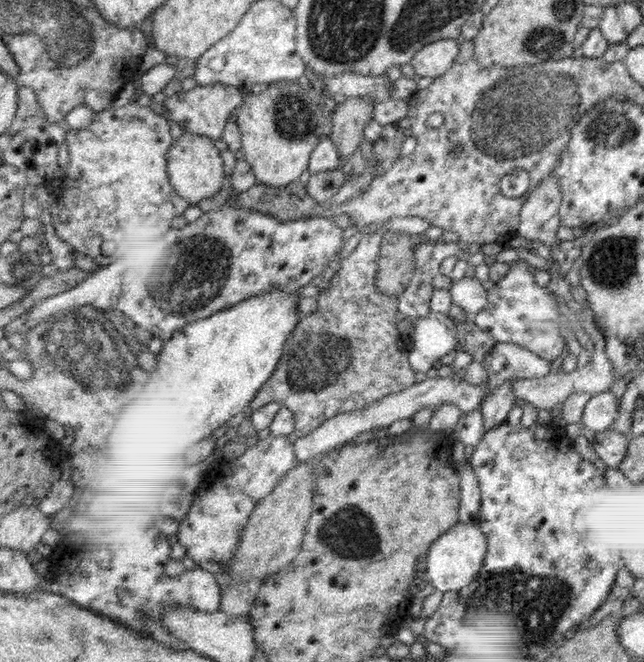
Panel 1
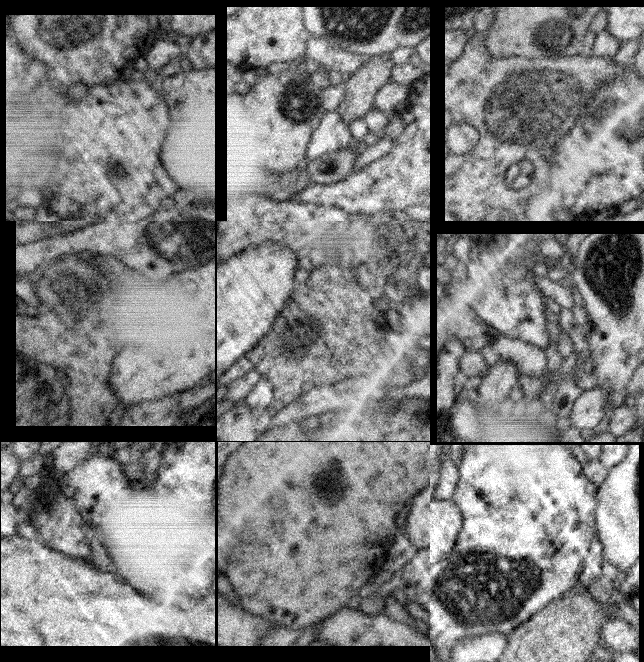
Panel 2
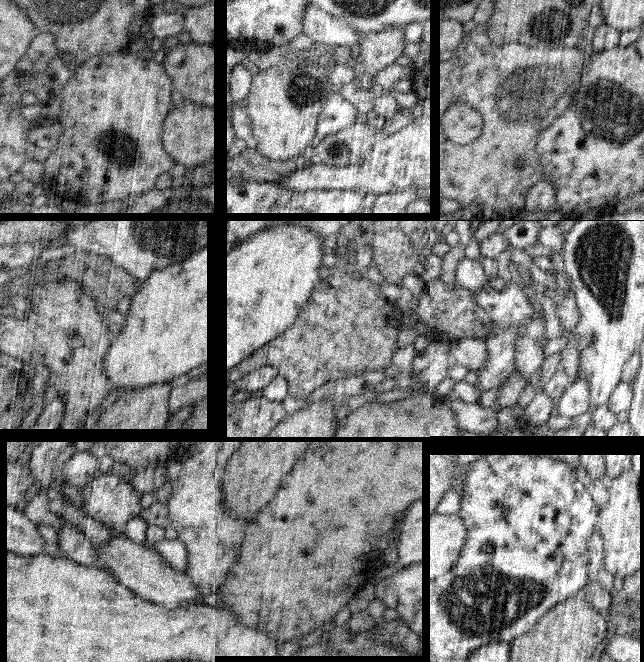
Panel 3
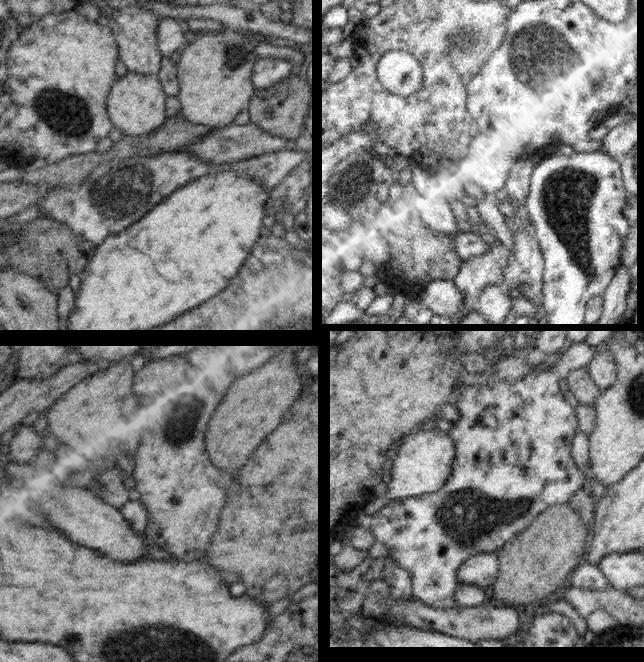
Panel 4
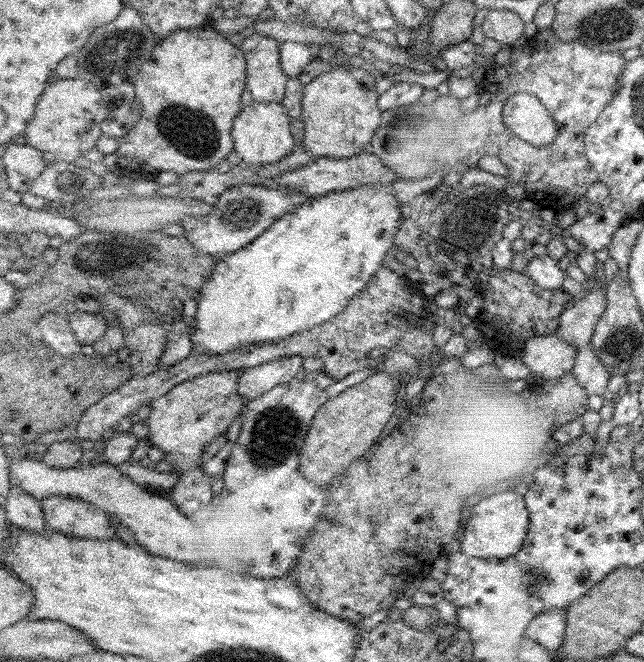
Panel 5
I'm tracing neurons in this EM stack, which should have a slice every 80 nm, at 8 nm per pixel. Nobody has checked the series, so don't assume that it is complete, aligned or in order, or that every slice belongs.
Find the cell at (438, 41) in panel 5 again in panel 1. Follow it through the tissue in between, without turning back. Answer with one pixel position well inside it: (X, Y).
(350, 119)

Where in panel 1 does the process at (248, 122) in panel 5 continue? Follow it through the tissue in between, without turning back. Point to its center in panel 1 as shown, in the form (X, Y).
(197, 170)

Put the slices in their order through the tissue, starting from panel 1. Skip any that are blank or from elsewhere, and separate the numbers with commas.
1, 2, 3, 4, 5

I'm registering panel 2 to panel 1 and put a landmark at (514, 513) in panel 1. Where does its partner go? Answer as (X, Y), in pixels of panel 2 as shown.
(484, 492)

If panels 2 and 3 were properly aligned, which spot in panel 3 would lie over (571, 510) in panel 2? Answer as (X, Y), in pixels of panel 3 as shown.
(568, 524)

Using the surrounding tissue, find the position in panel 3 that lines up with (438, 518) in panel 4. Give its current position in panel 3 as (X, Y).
(456, 603)

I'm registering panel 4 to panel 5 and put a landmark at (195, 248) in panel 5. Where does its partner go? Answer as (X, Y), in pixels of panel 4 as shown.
(79, 229)

